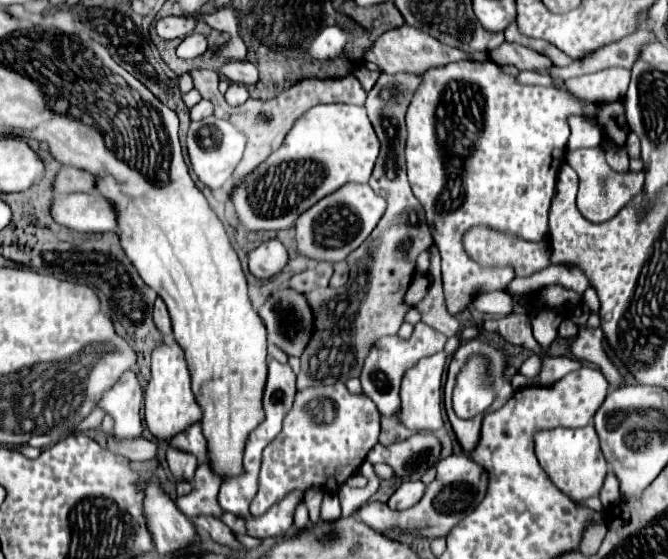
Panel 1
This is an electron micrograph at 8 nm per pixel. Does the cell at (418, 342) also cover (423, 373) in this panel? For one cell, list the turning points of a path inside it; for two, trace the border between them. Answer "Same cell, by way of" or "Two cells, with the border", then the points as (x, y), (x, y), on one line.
Two cells, with the border (396, 416), (400, 407), (400, 388), (405, 373), (415, 365), (418, 365), (419, 361), (425, 357), (432, 357), (435, 353), (444, 351)

